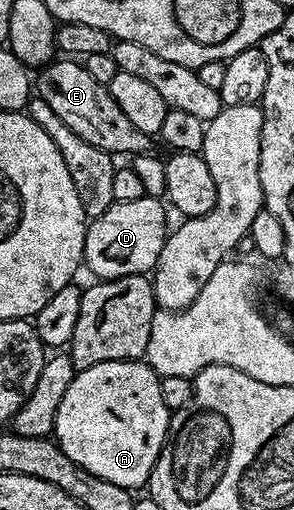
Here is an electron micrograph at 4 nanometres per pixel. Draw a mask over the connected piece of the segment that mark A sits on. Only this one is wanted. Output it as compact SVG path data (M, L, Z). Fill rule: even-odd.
M144 360L108 361L95 363L95 367L82 369L74 376L71 387L67 387L67 395L63 395L59 403L53 433L62 451L79 463L79 467L91 471L91 475L99 475L99 479L107 479L107 483L137 491L140 485L142 488L149 484L151 471L169 435L170 416L171 411L163 403L161 378L151 366Z

